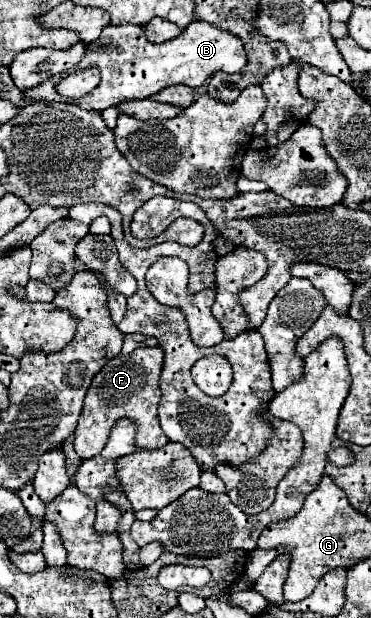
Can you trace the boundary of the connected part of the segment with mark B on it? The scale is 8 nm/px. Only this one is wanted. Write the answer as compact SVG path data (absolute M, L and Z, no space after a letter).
M195 21L183 33L171 41L165 41L161 45L149 43L141 31L139 25L107 25L97 41L86 45L86 54L76 70L83 70L92 65L101 69L101 83L87 93L81 99L67 99L61 97L55 91L55 83L47 79L45 83L25 89L23 97L29 101L65 101L79 105L87 111L105 111L109 107L115 107L123 101L133 99L145 99L153 93L159 93L161 89L169 85L189 85L189 87L201 87L213 73L239 73L245 67L245 47L237 35L213 27L205 21Z

